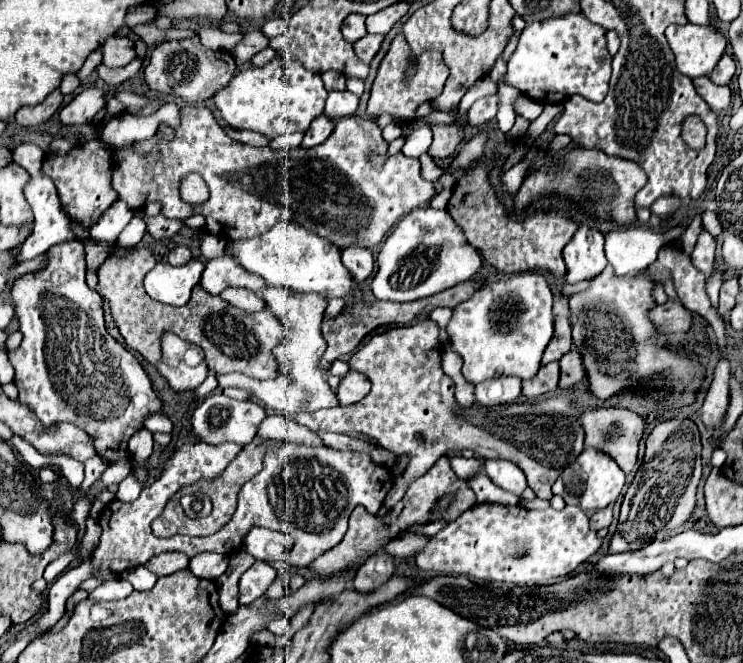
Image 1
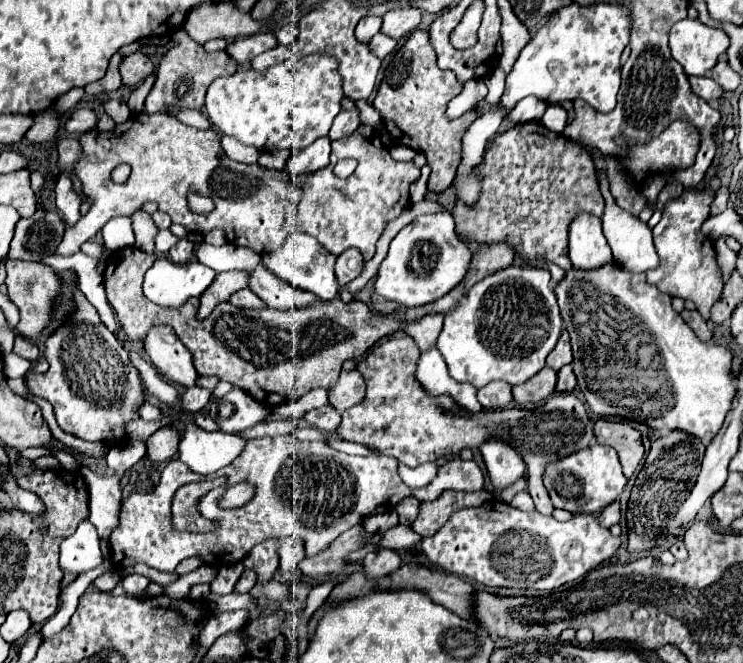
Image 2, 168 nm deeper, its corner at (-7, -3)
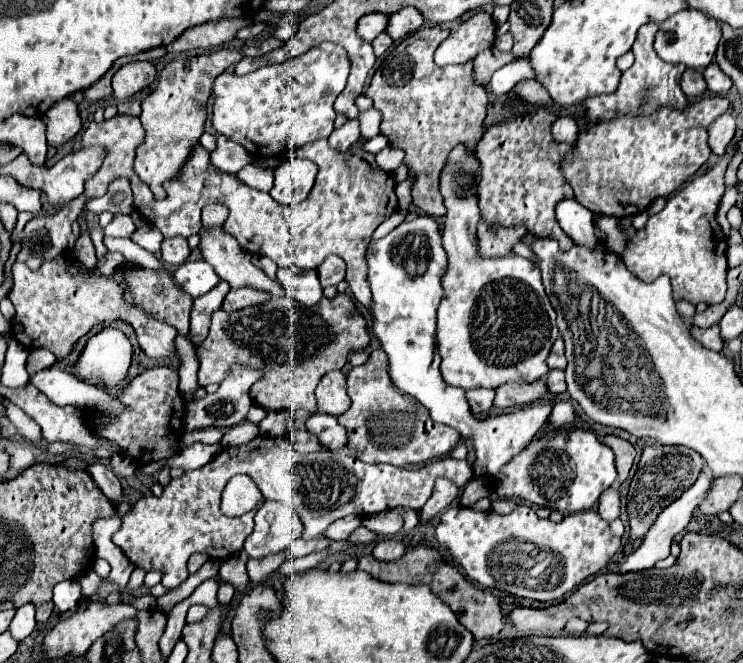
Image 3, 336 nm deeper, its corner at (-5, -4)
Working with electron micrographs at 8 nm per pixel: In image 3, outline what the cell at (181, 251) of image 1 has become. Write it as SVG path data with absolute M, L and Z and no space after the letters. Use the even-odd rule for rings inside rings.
M165 238L163 246L161 246L161 254L163 254L163 260L167 264L173 264L173 266L179 266L183 264L187 258L189 258L189 246L187 246L187 240L185 238Z

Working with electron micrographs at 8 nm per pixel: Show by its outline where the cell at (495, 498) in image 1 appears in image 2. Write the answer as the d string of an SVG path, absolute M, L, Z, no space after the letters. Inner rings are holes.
M293 435L261 437L247 441L241 455L227 467L211 473L211 477L227 477L228 482L248 482L255 485L255 497L241 509L221 509L218 501L224 487L212 489L200 499L198 510L203 517L219 521L219 527L211 533L177 531L171 523L171 501L175 491L191 481L201 481L207 475L193 473L179 459L171 459L161 473L159 485L149 493L131 493L127 507L123 501L121 523L111 533L111 561L117 569L127 569L137 561L145 565L173 573L175 567L187 557L201 557L209 565L239 563L247 557L255 543L277 535L297 535L305 541L307 555L317 555L343 531L351 529L363 519L393 509L405 497L417 497L423 501L437 499L443 491L481 491L483 473L475 461L463 461L459 457L443 463L435 479L421 489L407 489L397 475L397 461L393 457L367 455L355 457L339 453L321 441L299 441ZM327 491L327 493L325 493ZM327 495L327 501L325 501ZM212 498L212 500L209 500ZM207 502L208 504L204 504ZM206 506L206 507L205 507Z

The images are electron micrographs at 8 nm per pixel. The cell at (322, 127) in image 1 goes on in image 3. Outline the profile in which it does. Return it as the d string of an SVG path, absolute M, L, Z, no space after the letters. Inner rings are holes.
M289 158L275 170L275 184L271 196L279 204L299 204L307 198L317 178L317 164L313 160Z

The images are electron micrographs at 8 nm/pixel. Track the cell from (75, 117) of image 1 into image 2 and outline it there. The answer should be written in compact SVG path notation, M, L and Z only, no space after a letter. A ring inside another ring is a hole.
M75 109L65 121L65 131L67 133L87 133L95 125L97 125L97 117L91 109Z

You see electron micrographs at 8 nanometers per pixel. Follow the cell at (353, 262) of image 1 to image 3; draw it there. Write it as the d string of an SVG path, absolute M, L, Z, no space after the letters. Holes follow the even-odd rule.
M329 256L319 268L319 280L321 286L337 286L341 280L345 280L345 272L347 272L347 264L341 256Z

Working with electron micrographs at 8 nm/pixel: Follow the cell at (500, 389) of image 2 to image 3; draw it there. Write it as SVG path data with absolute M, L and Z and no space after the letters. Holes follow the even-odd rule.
M475 388L475 390L467 390L467 400L469 406L475 414L483 414L489 412L493 408L493 400L495 400L495 390L489 388Z

